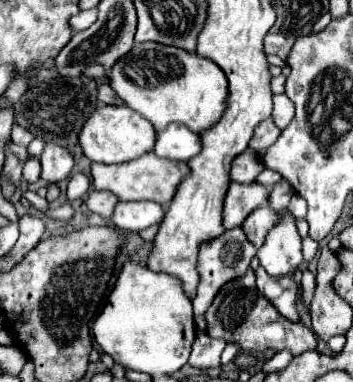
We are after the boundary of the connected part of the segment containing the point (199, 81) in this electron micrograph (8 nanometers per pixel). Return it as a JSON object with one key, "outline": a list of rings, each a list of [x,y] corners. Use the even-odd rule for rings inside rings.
{"outline":[[[134,43],[134,47],[126,53],[126,57],[120,57],[116,65],[110,69],[110,87],[114,93],[134,111],[138,111],[142,117],[146,117],[154,129],[164,129],[168,123],[184,123],[188,129],[194,129],[194,133],[208,129],[218,117],[224,113],[226,95],[228,95],[228,81],[224,71],[206,57],[200,57],[196,51],[178,49],[172,45],[160,45],[160,43]]]}

